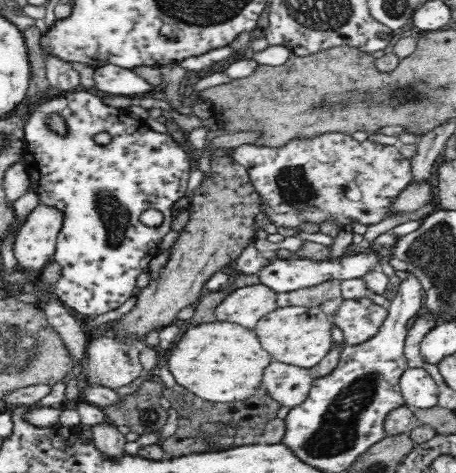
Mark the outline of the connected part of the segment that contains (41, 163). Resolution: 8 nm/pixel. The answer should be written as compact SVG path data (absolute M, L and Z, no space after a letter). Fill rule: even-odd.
M82 88L39 105L23 127L23 133L23 168L35 187L39 205L44 204L63 215L53 256L53 261L62 266L63 273L49 292L80 317L96 317L118 309L133 295L136 278L159 255L158 244L171 230L170 223L175 216L171 207L186 196L190 169L196 165L201 153L196 151L193 159L188 157L170 134L154 131L126 109L104 105L100 98ZM52 112L60 112L67 119L69 131L66 138L58 138L44 124L44 118ZM100 133L108 133L110 143L96 143L95 137ZM150 209L163 215L163 221L157 227L145 225L140 220L142 213Z

